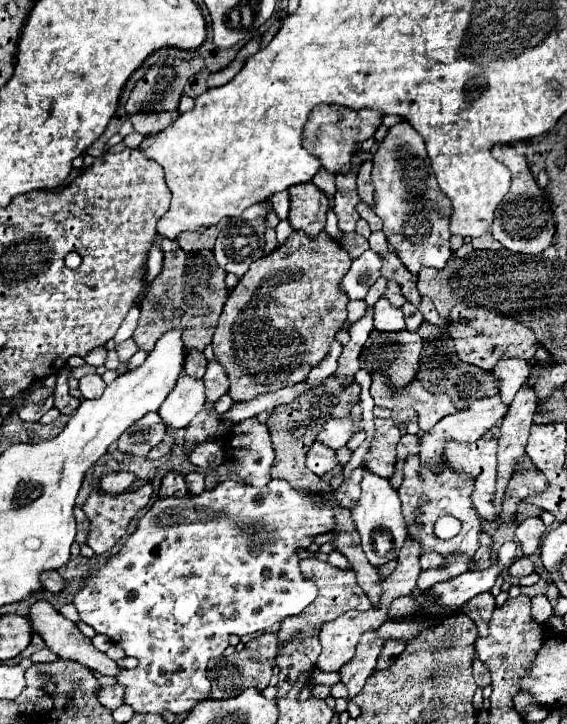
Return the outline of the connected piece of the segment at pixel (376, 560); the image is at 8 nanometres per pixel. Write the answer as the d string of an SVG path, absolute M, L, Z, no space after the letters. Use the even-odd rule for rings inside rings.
M366 473L366 477L362 479L362 499L358 503L358 509L354 509L354 513L352 513L352 519L356 523L356 529L358 529L360 537L362 537L362 549L366 553L370 565L380 567L380 565L384 565L384 563L398 557L398 549L402 549L404 539L408 535L408 529L406 529L404 515L400 511L398 493L390 487L388 479L382 479L378 475L374 475L374 473ZM378 537L388 537L390 549L386 553L378 551L378 547L376 547Z

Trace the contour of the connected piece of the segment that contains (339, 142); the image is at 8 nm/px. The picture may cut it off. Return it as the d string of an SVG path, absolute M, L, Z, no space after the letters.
M318 105L314 113L310 113L310 121L306 123L304 129L304 147L318 155L322 161L322 167L328 173L348 173L350 169L350 159L354 149L362 145L362 141L374 137L376 129L382 125L382 117L386 113L372 111L372 109L348 109L348 107L338 107L338 105Z

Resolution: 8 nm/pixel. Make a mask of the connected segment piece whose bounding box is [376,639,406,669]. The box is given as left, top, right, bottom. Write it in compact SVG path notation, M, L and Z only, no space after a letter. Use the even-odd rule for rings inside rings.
M386 641L380 655L378 655L378 665L376 669L388 669L396 659L398 655L402 653L402 649L406 649L406 641Z

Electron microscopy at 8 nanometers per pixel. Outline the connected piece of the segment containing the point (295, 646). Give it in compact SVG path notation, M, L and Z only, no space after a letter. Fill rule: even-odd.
M304 559L304 561L300 561L300 569L306 579L314 581L320 587L320 593L318 593L316 601L310 603L298 617L290 617L290 619L282 621L282 627L278 631L280 651L276 657L276 665L280 667L280 675L278 675L280 677L280 683L278 683L280 697L292 689L292 685L298 679L298 673L302 673L302 669L314 669L314 661L318 659L318 653L320 653L318 629L326 621L332 621L334 617L340 617L342 613L346 613L350 609L366 611L372 607L370 599L366 597L362 587L356 583L354 571L344 571L344 569L332 567L330 563L324 563L320 559Z

